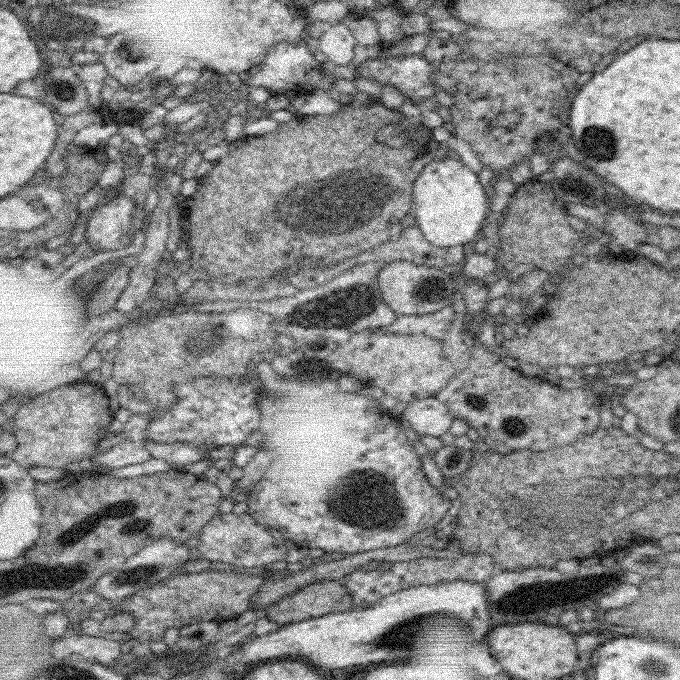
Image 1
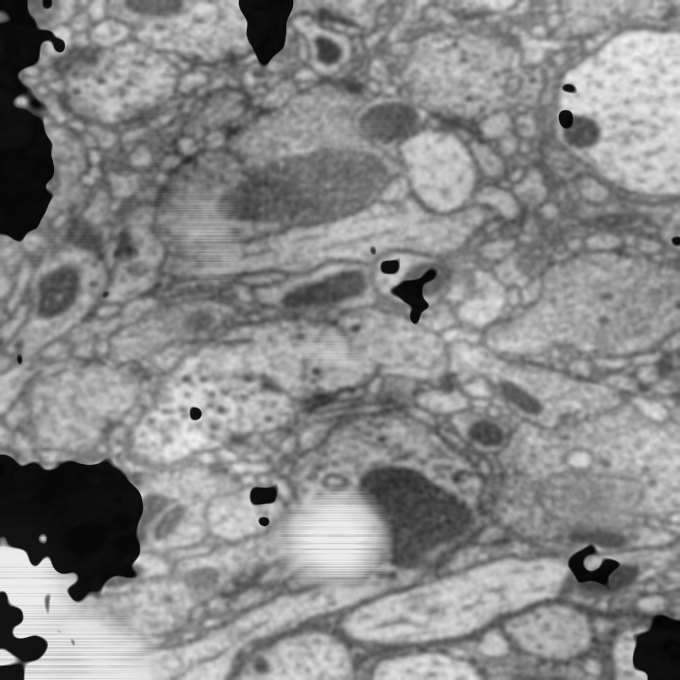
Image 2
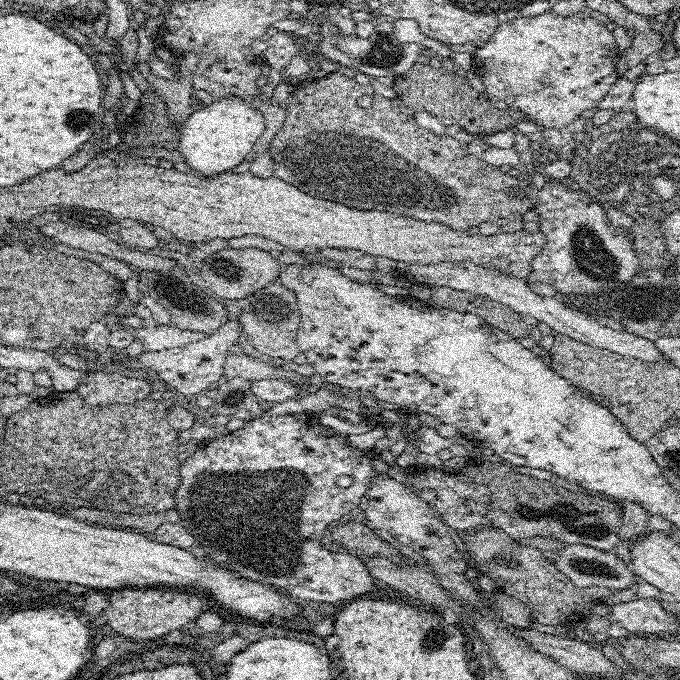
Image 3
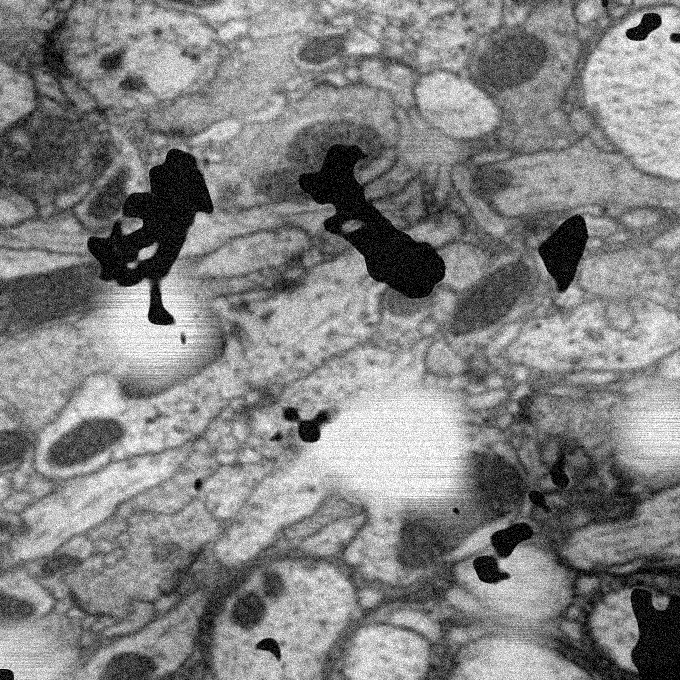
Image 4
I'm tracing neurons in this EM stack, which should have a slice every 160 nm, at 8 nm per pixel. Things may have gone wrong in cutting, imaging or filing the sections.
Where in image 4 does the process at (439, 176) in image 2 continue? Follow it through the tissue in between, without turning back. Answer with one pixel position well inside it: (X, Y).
(458, 107)

